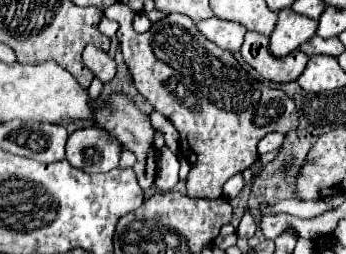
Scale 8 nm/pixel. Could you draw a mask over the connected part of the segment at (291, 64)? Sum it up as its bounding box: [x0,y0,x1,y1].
[241,31,309,83]

